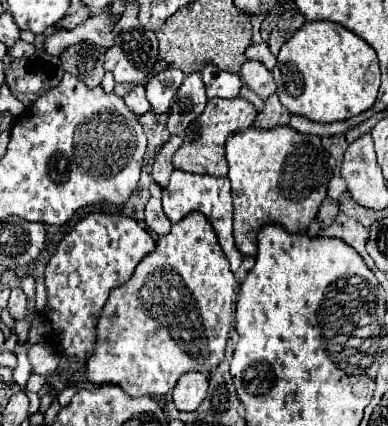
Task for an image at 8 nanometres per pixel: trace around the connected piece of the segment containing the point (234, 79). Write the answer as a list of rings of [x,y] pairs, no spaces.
[[[207,65],[201,73],[203,77],[203,83],[205,83],[205,89],[207,89],[207,97],[223,97],[223,99],[231,99],[231,97],[237,97],[239,95],[239,89],[241,89],[241,79],[239,75],[235,73],[227,73],[227,71],[221,71],[213,65]]]

